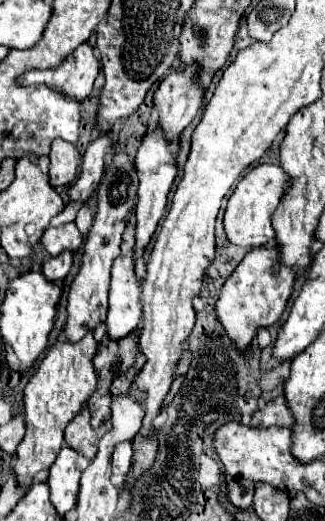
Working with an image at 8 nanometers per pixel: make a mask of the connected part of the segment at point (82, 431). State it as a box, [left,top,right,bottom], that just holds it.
[65,408,111,458]

